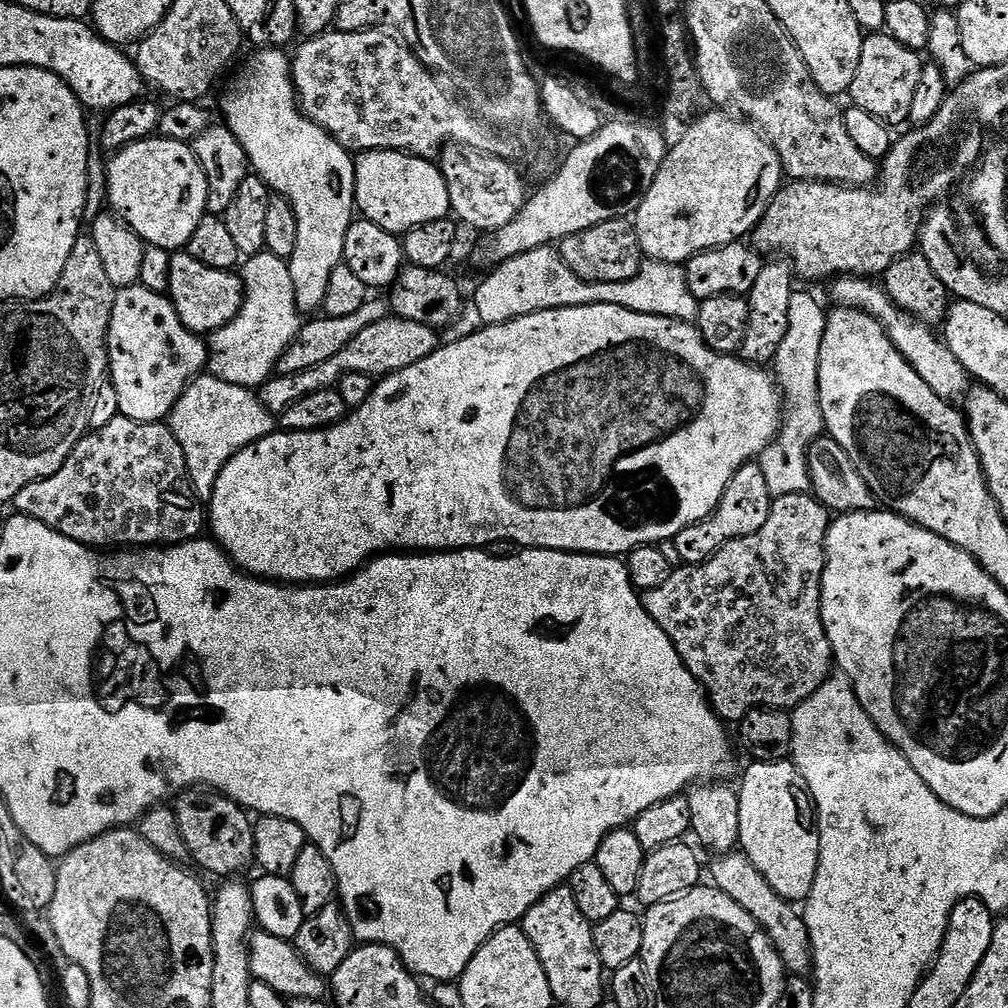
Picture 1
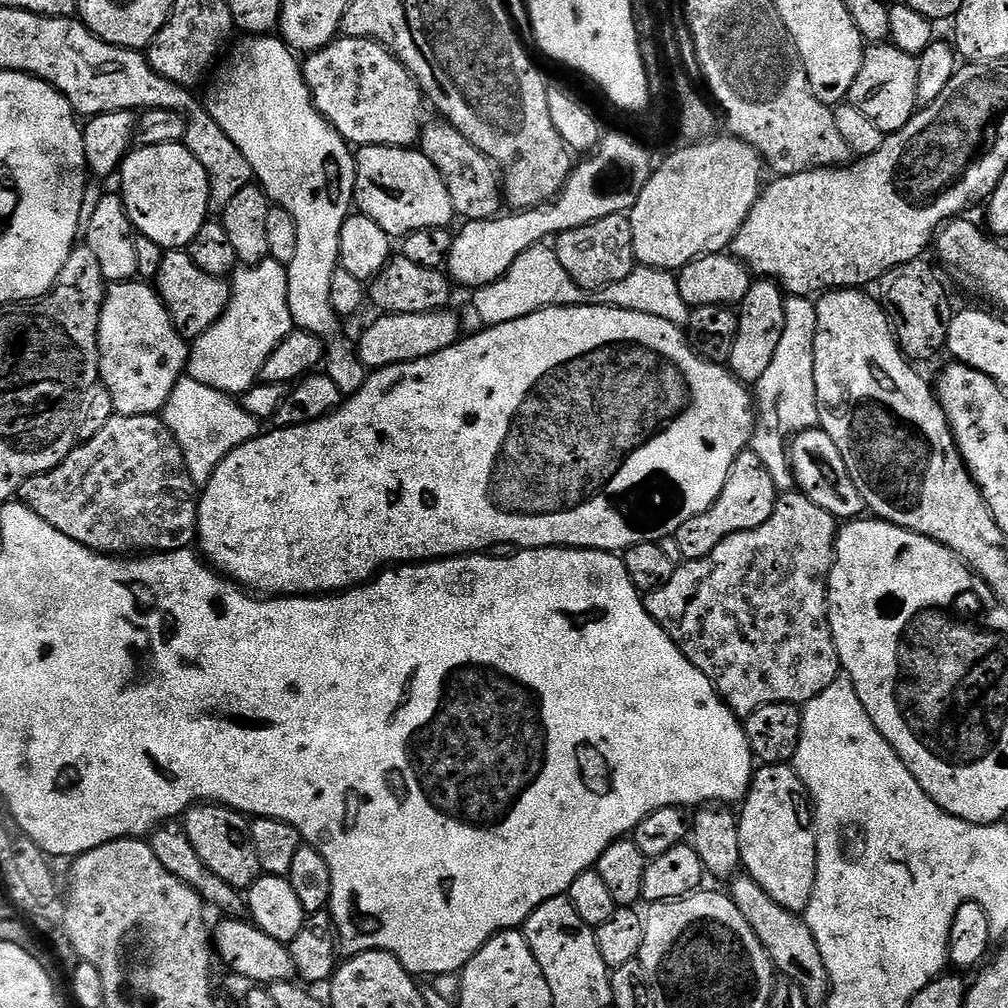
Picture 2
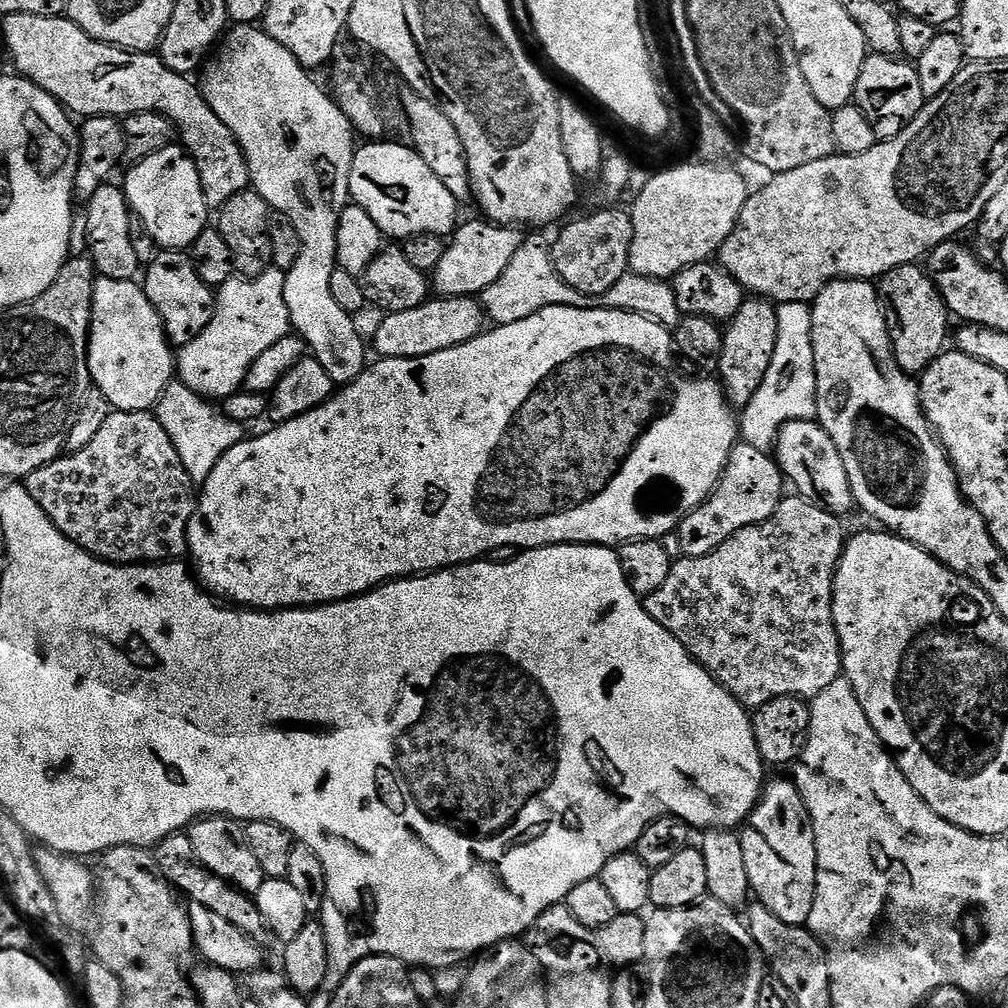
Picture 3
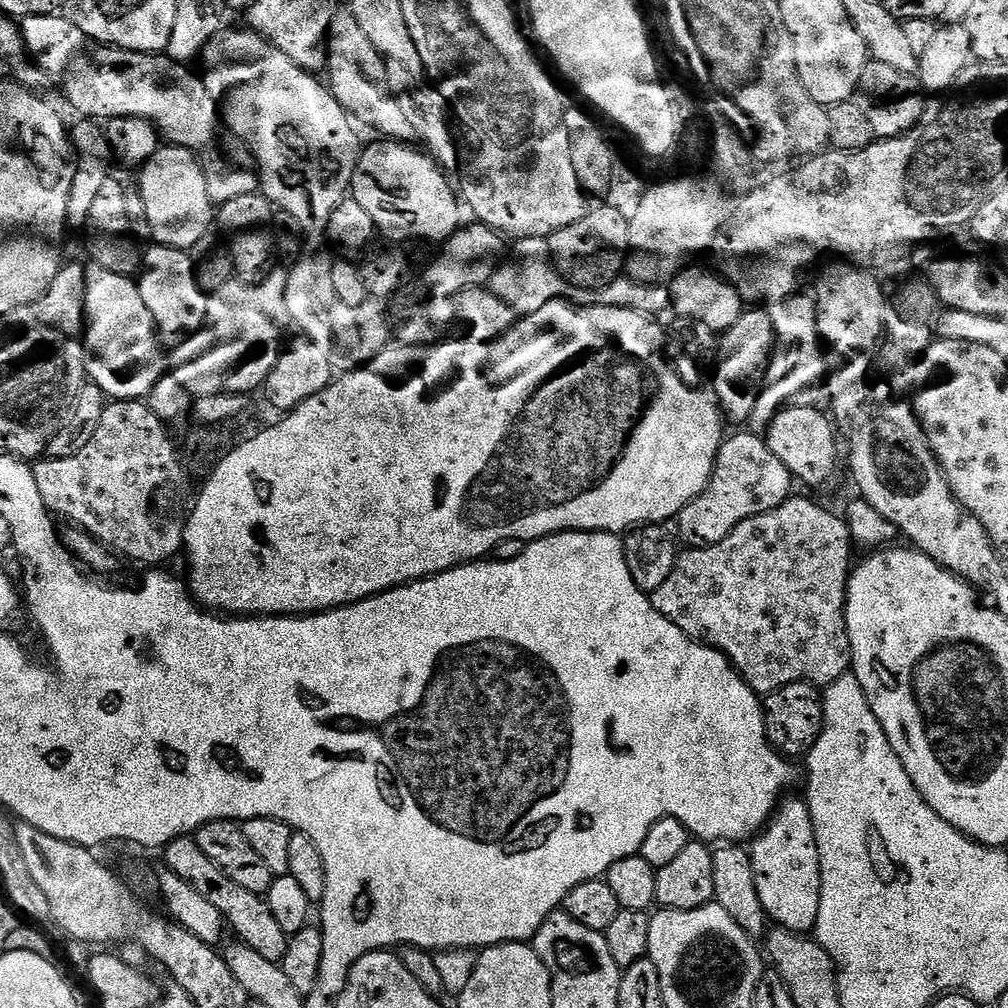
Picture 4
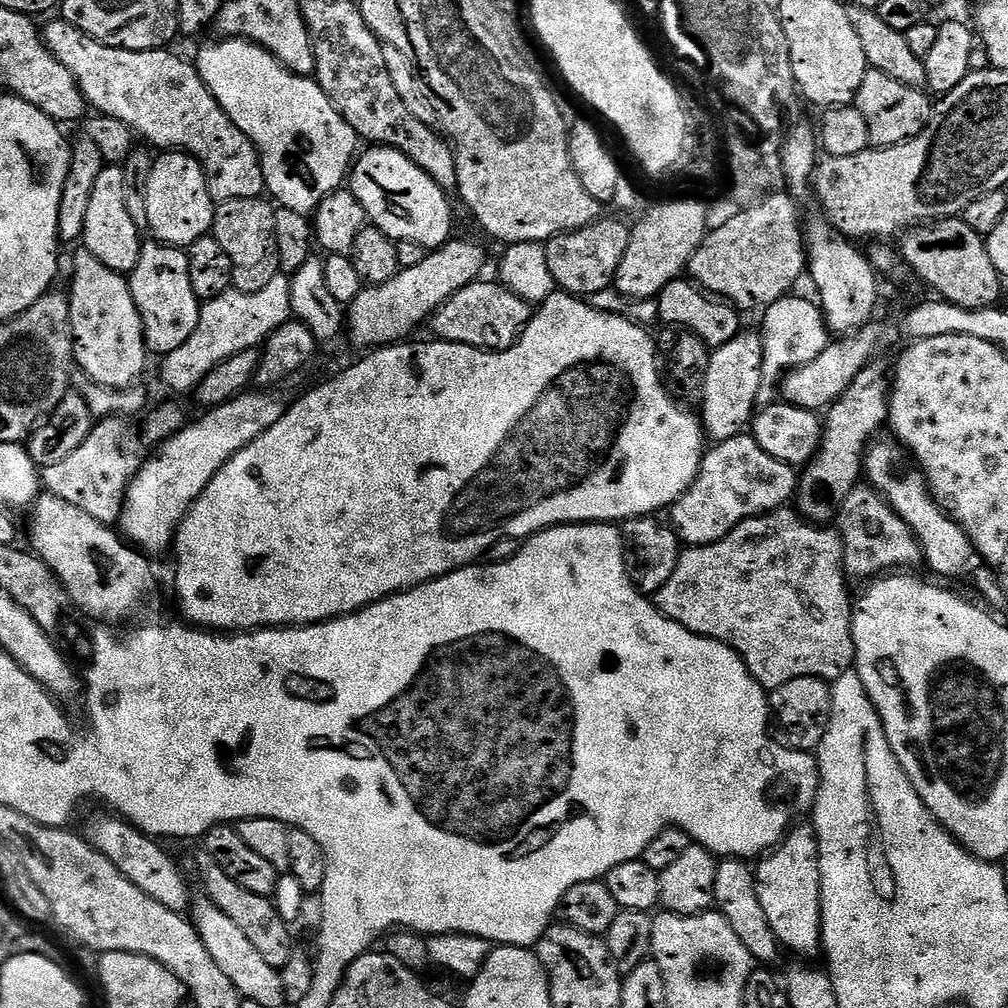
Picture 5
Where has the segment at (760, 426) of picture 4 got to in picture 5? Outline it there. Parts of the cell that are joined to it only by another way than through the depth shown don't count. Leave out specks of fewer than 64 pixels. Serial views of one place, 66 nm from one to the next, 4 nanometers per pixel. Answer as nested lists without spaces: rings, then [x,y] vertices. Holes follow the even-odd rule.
[[[796,295],[783,296],[769,308],[763,309],[764,363],[769,373],[787,374],[794,368],[814,362],[818,354],[822,354],[822,350],[826,350],[830,343],[830,329],[819,303],[815,299],[803,300]]]

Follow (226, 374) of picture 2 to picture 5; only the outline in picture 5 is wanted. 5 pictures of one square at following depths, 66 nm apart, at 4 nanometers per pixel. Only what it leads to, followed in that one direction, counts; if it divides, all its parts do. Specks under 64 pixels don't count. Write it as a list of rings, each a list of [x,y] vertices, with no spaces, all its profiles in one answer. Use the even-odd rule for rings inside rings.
[[[281,274],[266,286],[266,290],[258,290],[254,294],[246,294],[229,290],[223,292],[218,298],[207,301],[200,309],[200,321],[190,334],[190,338],[178,350],[174,350],[170,355],[163,357],[160,368],[160,376],[164,379],[164,384],[168,388],[173,388],[176,392],[191,393],[201,382],[213,372],[219,364],[230,359],[230,357],[245,352],[251,348],[259,349],[264,341],[271,336],[274,330],[278,330],[292,316],[292,285],[287,275]]]

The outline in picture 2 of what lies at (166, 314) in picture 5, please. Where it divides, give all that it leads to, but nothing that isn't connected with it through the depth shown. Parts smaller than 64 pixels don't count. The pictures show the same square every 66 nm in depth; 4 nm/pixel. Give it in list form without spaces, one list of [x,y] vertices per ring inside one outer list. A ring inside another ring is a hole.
[[[184,250],[165,251],[162,270],[158,270],[154,287],[167,306],[174,326],[185,338],[200,336],[210,330],[210,326],[217,324],[232,297],[227,279],[206,274],[206,270],[198,270],[198,266],[194,266],[194,262]]]

